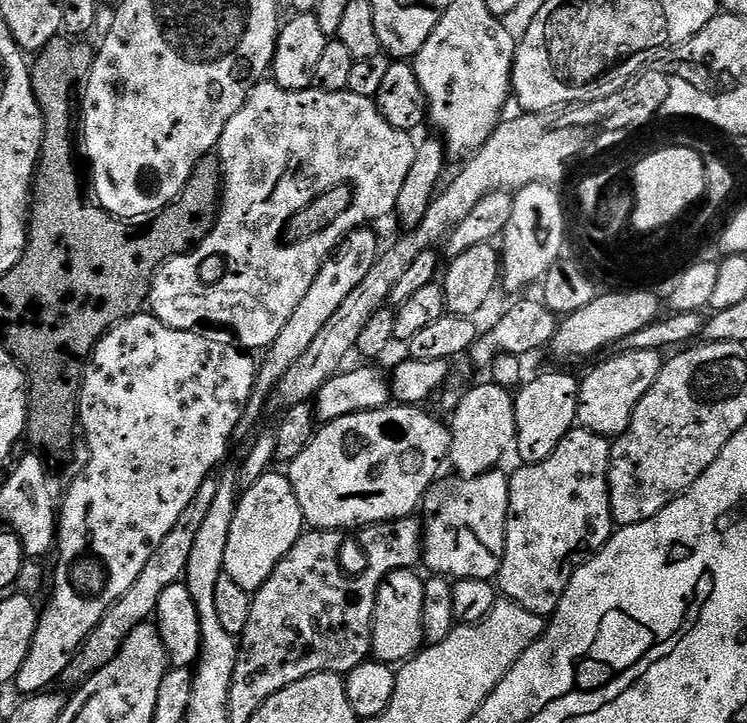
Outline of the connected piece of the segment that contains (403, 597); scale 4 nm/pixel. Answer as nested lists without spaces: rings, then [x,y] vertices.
[[[403,568],[391,572],[380,583],[372,619],[372,656],[384,664],[399,666],[411,660],[425,643],[424,580],[416,577],[416,574]]]

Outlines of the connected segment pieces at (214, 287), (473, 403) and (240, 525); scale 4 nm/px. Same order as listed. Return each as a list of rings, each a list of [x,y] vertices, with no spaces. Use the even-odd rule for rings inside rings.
[[[275,82],[257,84],[246,98],[242,110],[238,110],[238,114],[234,114],[234,118],[230,118],[230,122],[226,122],[226,130],[222,130],[218,155],[220,166],[224,169],[224,182],[220,214],[216,218],[216,224],[212,228],[211,234],[201,244],[197,244],[192,251],[184,256],[176,256],[172,260],[167,260],[158,269],[155,278],[152,279],[152,290],[148,293],[151,315],[156,316],[166,326],[186,330],[187,332],[204,326],[200,324],[221,324],[222,327],[229,328],[237,336],[235,339],[241,349],[253,350],[252,348],[260,348],[259,350],[267,350],[274,342],[274,338],[278,338],[278,334],[282,334],[282,326],[286,326],[286,322],[290,322],[294,309],[298,307],[298,302],[302,302],[302,298],[306,297],[306,292],[310,290],[311,283],[314,282],[314,278],[320,270],[322,258],[327,257],[329,253],[339,247],[352,231],[360,228],[365,222],[370,222],[366,220],[380,220],[383,216],[391,217],[395,213],[398,193],[402,190],[402,182],[406,182],[406,174],[410,174],[410,165],[414,162],[417,141],[412,139],[413,137],[409,133],[392,128],[390,122],[386,122],[386,118],[382,118],[382,114],[377,110],[373,101],[358,98],[358,94],[353,92],[347,90],[326,92],[319,86],[308,88],[305,92],[295,92],[294,90],[282,90],[282,86],[278,86]],[[340,188],[351,190],[354,194],[354,206],[346,206],[344,212],[336,212],[333,215],[333,220],[328,225],[312,229],[305,240],[296,238],[291,241],[288,234],[290,228],[298,223],[323,196],[331,197]],[[208,254],[216,254],[216,258],[222,262],[224,270],[222,270],[222,276],[216,282],[210,284],[210,288],[202,288],[200,282],[198,282],[198,264]]]
[[[491,382],[472,388],[456,404],[456,413],[450,419],[452,445],[448,448],[448,460],[456,467],[460,478],[480,476],[491,472],[504,456],[504,451],[513,447],[516,439],[516,402],[509,389]]]
[[[269,470],[254,486],[243,489],[239,497],[234,526],[230,526],[230,542],[226,542],[226,558],[224,571],[234,578],[238,586],[247,592],[257,592],[270,578],[272,571],[282,562],[282,558],[292,549],[294,542],[302,535],[306,521],[302,514],[302,506],[298,506],[298,498],[294,494],[292,484],[287,475]]]

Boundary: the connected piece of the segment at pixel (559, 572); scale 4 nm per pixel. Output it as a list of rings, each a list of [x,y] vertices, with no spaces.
[[[573,426],[566,434],[566,438],[562,438],[562,442],[558,442],[558,446],[554,450],[554,454],[550,454],[550,458],[546,458],[537,464],[526,464],[517,467],[517,472],[513,471],[511,473],[508,482],[508,525],[504,531],[504,561],[500,567],[498,588],[507,599],[513,600],[515,604],[526,610],[530,610],[530,614],[538,614],[545,618],[551,617],[560,604],[560,599],[570,582],[570,578],[582,565],[587,564],[590,557],[599,552],[600,547],[611,538],[614,531],[610,494],[608,493],[608,463],[611,460],[612,444],[605,437],[594,434],[585,428]]]

